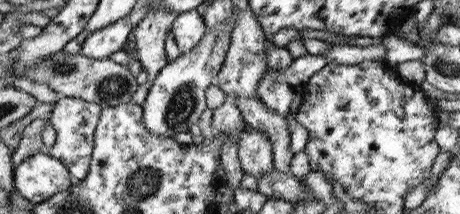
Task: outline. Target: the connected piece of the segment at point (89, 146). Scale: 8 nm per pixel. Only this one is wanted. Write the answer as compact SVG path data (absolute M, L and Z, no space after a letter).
M59 96L49 112L48 123L55 130L55 143L45 149L44 152L63 163L74 182L83 179L88 172L94 145L94 129L101 108L99 104L80 100L76 97Z

